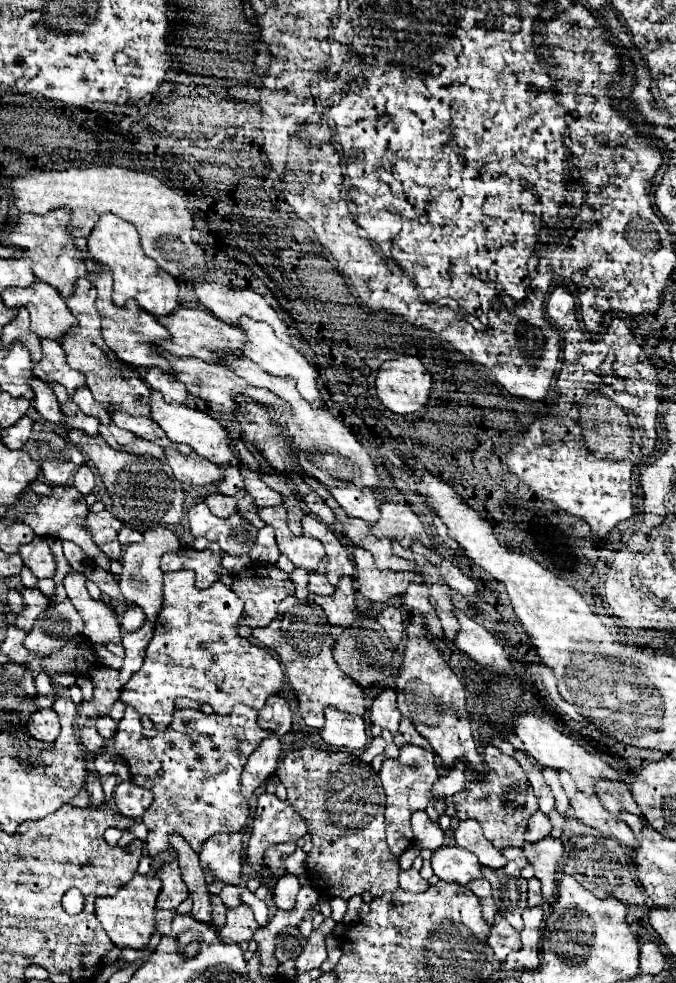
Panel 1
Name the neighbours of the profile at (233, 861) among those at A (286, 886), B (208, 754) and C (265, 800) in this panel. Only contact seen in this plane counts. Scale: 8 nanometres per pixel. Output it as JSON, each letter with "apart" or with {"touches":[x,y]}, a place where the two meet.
{"A":"apart","B":{"touches":[219,833]},"C":{"touches":[243,854]}}

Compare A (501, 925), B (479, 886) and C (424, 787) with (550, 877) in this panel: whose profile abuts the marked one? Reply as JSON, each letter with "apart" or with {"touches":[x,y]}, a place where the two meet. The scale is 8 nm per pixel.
{"A":"apart","B":"apart","C":"apart"}

